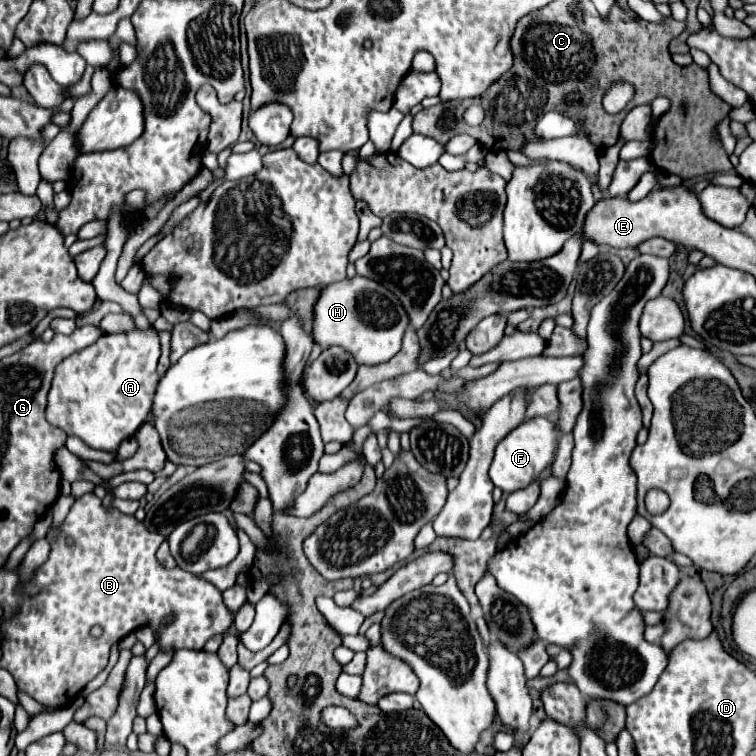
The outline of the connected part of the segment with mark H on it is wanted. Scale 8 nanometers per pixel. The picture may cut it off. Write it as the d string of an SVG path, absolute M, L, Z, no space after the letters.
M355 275L353 279L343 279L339 283L331 283L321 289L319 299L313 307L313 333L311 335L313 335L313 341L321 349L329 349L337 345L343 351L347 351L359 365L379 365L399 353L401 339L407 327L409 327L407 313L403 311L399 299L391 291L387 291L383 285L379 285L377 281Z

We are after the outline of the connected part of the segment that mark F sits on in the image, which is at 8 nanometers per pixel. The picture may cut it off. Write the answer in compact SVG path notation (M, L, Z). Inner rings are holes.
M547 417L527 419L519 427L515 427L511 433L507 433L499 441L491 469L489 469L489 477L491 477L493 485L505 493L511 493L511 491L527 487L527 483L537 479L539 473L547 465L553 463L553 457L557 451L557 433L559 431L555 431L555 425Z

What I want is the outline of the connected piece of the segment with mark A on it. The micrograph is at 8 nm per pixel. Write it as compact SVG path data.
M153 327L103 335L97 343L57 365L49 391L47 419L63 427L67 435L81 437L89 447L115 453L121 441L133 437L147 419L159 381L159 355L159 331Z

